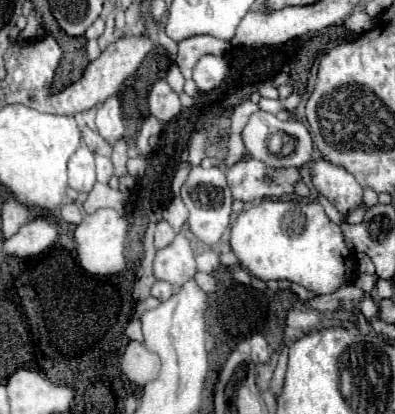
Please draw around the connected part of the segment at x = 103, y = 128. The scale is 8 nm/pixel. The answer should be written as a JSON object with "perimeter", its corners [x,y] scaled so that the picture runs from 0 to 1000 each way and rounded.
{"perimeter":[[[278,234],[243,278],[243,312],[258,326],[263,341],[289,350],[299,336],[314,331],[314,302],[309,302],[309,268],[304,244],[294,234]]]}

